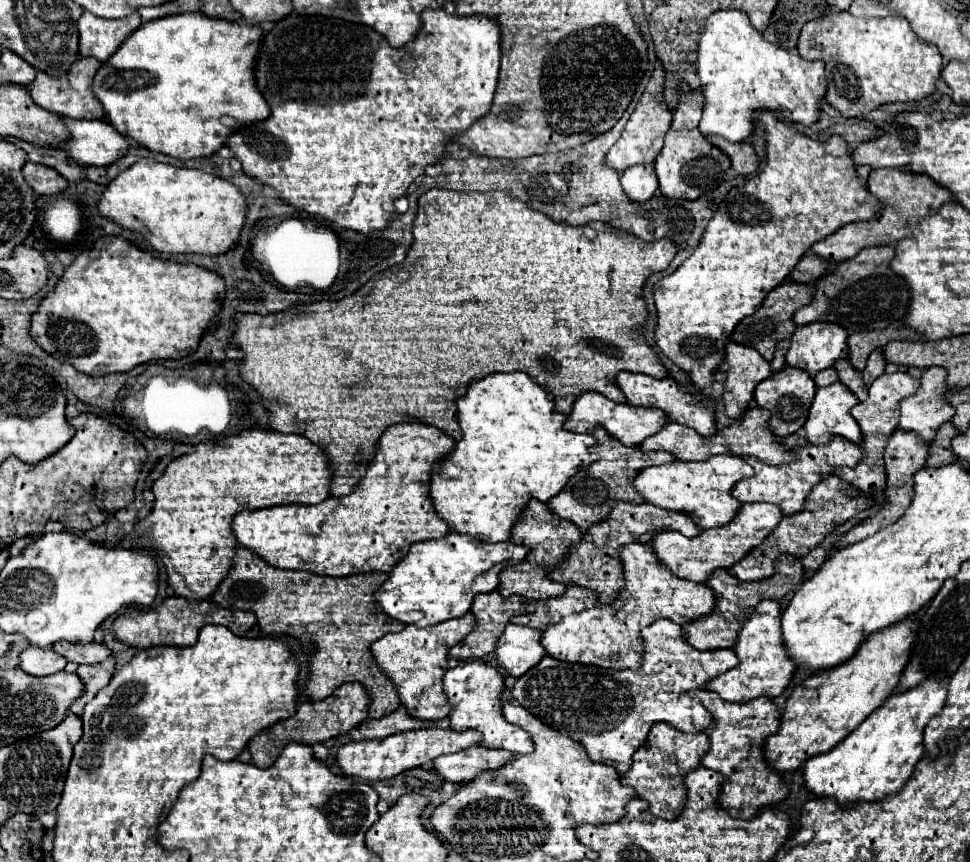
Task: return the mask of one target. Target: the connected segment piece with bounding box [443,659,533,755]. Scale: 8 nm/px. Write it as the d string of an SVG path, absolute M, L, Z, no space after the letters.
M481 659L465 661L457 667L451 667L443 675L443 691L449 699L449 719L451 719L451 729L453 731L465 731L465 729L475 729L483 735L481 745L483 747L493 747L493 749L507 749L515 755L519 753L531 753L533 743L531 737L517 725L507 723L501 717L501 693L503 693L503 675L495 667L487 665Z

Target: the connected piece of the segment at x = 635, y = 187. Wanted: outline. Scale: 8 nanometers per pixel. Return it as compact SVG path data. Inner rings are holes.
M635 165L621 175L621 187L625 195L635 203L649 201L657 191L657 177L653 165Z

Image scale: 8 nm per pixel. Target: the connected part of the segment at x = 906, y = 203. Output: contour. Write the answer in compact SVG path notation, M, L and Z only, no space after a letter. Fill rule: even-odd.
M881 169L881 171L871 171L869 175L869 191L873 193L873 197L879 199L881 209L875 213L875 217L867 223L849 223L843 225L839 231L835 231L833 235L817 241L811 247L811 253L825 259L825 261L845 261L851 259L853 255L857 255L861 249L865 247L879 247L879 245L889 245L893 247L899 239L907 237L907 227L905 223L911 217L925 217L931 213L929 207L933 207L933 213L937 213L937 209L951 201L953 195L939 187L933 179L929 179L927 175L917 175L917 173L909 173L909 171L899 171L899 169Z

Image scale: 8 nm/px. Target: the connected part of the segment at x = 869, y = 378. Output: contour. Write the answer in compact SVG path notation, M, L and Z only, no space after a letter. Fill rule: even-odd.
M875 349L871 355L869 355L869 359L867 359L867 367L863 369L863 383L869 387L873 381L875 381L875 377L879 377L879 375L883 375L885 373L885 361L883 361L883 353L881 353L881 349Z

